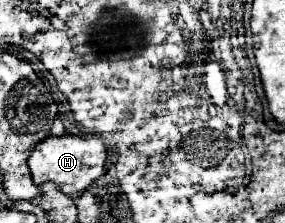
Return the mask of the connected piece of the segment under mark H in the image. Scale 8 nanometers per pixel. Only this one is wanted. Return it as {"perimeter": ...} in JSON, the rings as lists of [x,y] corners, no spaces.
{"perimeter":[[[47,136],[35,146],[35,152],[29,158],[29,170],[33,176],[33,182],[37,186],[43,186],[45,182],[53,182],[59,186],[59,190],[71,198],[81,196],[91,182],[95,182],[105,172],[105,158],[107,150],[105,144],[99,138],[81,138],[81,136]]]}

